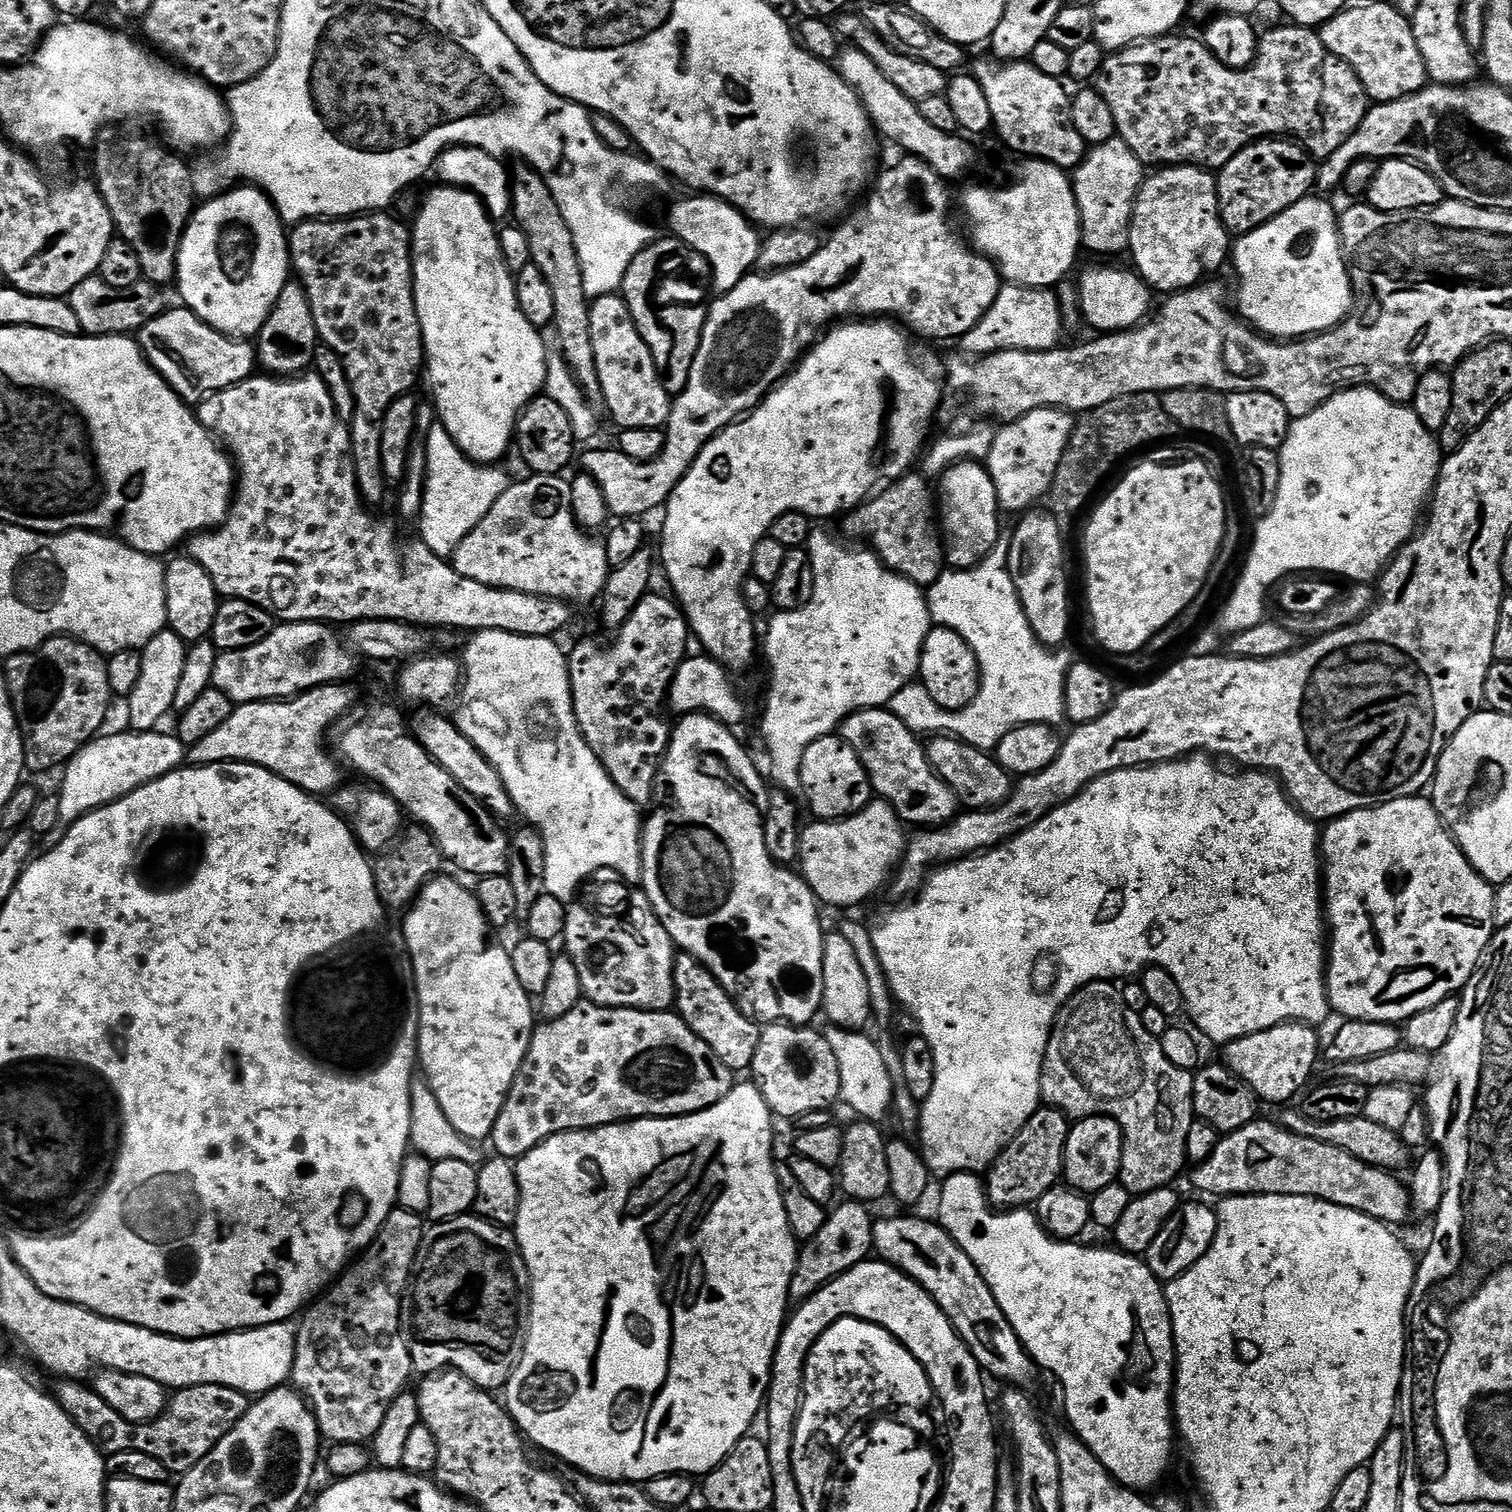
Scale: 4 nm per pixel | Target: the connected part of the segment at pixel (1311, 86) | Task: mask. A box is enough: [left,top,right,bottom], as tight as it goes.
[1094,26,1370,170]

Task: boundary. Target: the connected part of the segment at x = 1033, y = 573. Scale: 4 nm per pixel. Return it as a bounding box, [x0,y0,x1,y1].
[1008,510,1072,646]

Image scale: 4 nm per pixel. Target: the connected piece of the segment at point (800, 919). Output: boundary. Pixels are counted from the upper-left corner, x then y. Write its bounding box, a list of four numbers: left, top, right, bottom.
[640,714,826,1026]

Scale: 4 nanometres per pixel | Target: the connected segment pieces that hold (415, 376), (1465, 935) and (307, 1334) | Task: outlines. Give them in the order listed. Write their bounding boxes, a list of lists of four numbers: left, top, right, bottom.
[[290,214,426,505],[1320,795,1497,1025],[290,1206,425,1445]]

